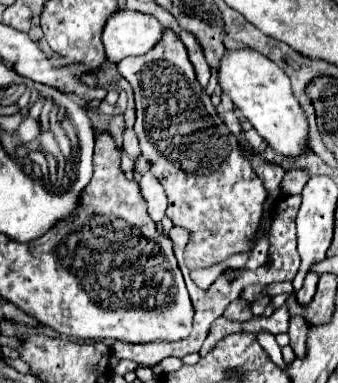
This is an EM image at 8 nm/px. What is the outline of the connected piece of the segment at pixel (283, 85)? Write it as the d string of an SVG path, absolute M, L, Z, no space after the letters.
M255 50L225 52L217 80L221 90L235 102L235 108L251 122L251 126L277 154L297 158L309 150L307 114L291 94L289 78L275 62L259 56Z

